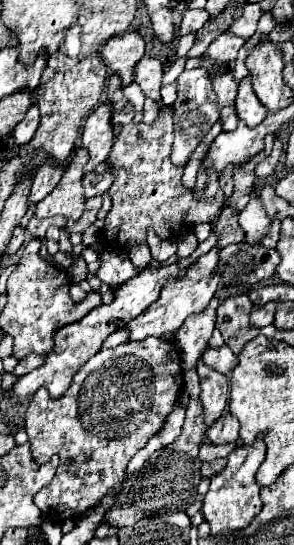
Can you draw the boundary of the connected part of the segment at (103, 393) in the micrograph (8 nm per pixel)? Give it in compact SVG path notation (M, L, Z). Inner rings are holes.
M147 337L145 341L123 343L93 355L75 373L75 379L63 397L51 399L45 389L39 389L31 397L31 403L25 411L25 431L29 435L33 459L49 461L51 455L59 455L61 459L51 483L35 495L35 505L39 507L45 521L63 523L65 519L79 519L121 485L131 457L163 427L165 417L179 399L183 389L181 377L183 371L177 345L161 337Z

